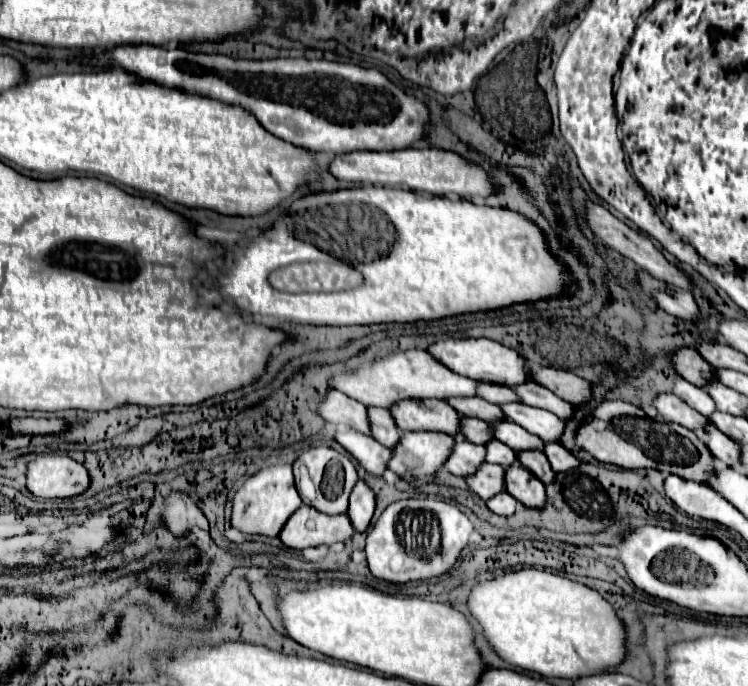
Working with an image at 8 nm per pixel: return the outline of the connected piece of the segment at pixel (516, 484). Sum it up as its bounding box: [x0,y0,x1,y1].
[506,464,546,508]

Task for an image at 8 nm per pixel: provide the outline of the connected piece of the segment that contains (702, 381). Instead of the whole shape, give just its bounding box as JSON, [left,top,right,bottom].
[670,348,716,386]

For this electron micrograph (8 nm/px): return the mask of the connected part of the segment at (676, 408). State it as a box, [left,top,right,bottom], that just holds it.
[656,394,712,432]

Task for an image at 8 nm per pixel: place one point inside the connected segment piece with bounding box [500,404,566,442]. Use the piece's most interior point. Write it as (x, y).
(548, 426)

